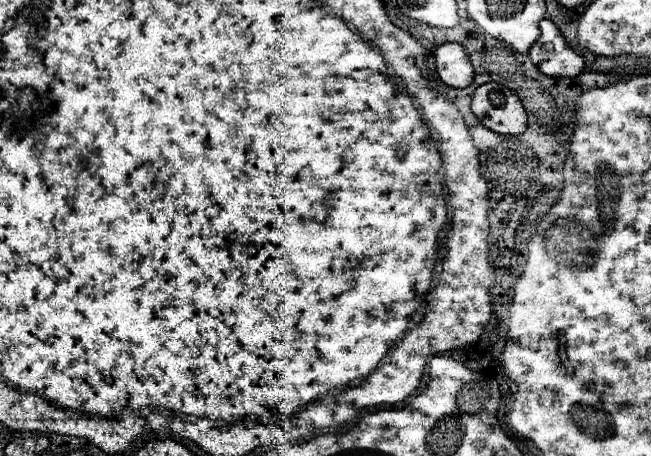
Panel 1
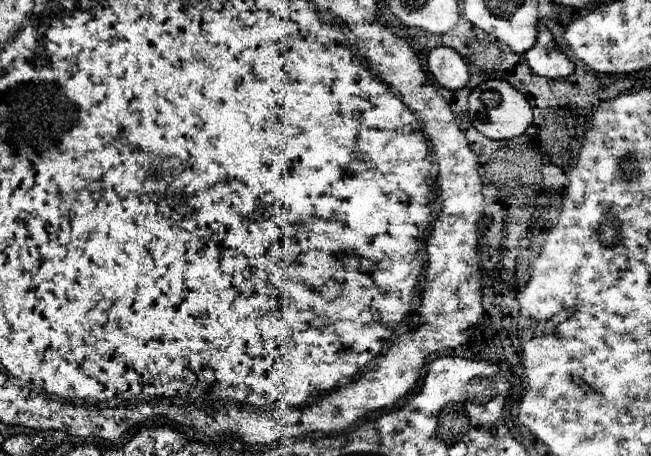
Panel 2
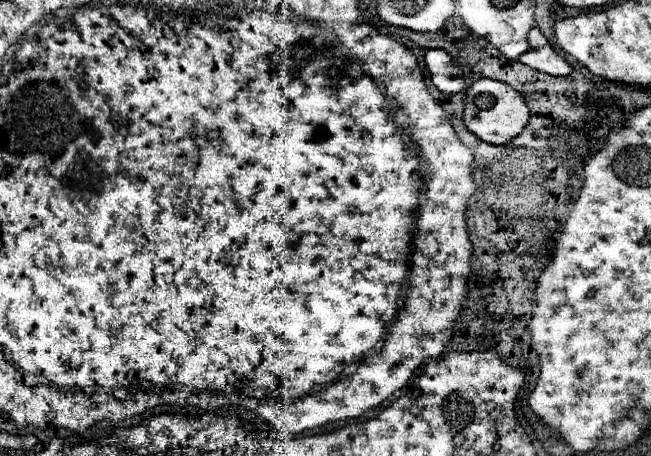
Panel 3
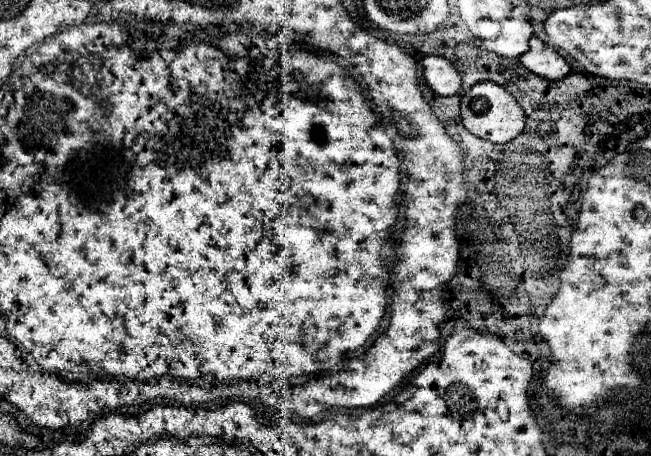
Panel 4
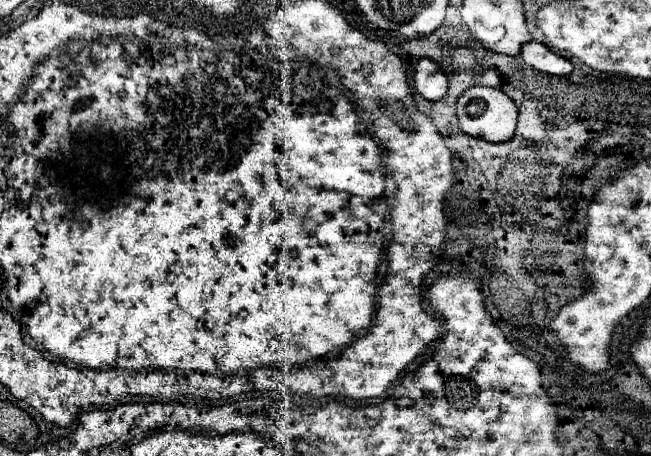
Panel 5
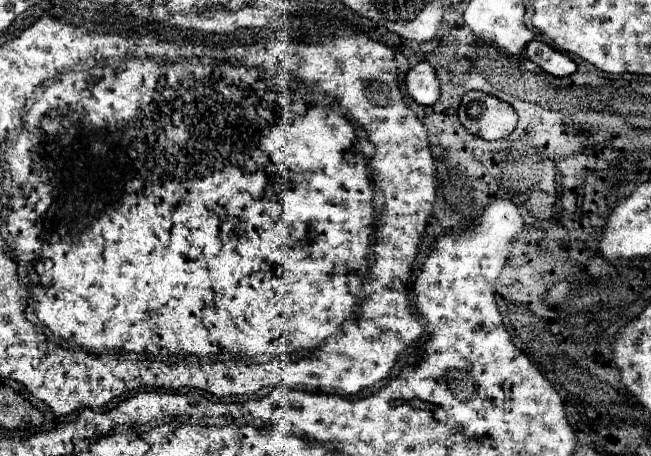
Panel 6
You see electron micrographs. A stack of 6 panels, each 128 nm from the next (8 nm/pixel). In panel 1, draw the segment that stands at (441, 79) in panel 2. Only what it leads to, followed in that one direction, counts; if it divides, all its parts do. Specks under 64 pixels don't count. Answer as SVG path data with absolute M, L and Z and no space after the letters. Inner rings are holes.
M442 44L436 48L436 72L452 88L466 88L474 78L472 64L460 44Z

